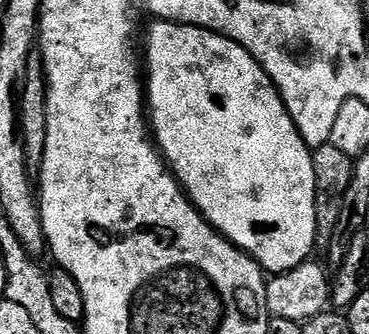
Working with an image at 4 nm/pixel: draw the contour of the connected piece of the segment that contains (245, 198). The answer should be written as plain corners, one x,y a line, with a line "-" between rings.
153,19
152,24
152,80
150,76
150,128
154,139
176,181
192,200
192,205
208,220
208,223
225,236
235,248
248,253
265,273
279,274
294,270
294,266
305,263
316,248
316,183
314,182
313,149
302,138
294,118
286,110
280,91
266,74
266,70
246,51
241,44
228,36
211,32
198,26
176,24
172,20

